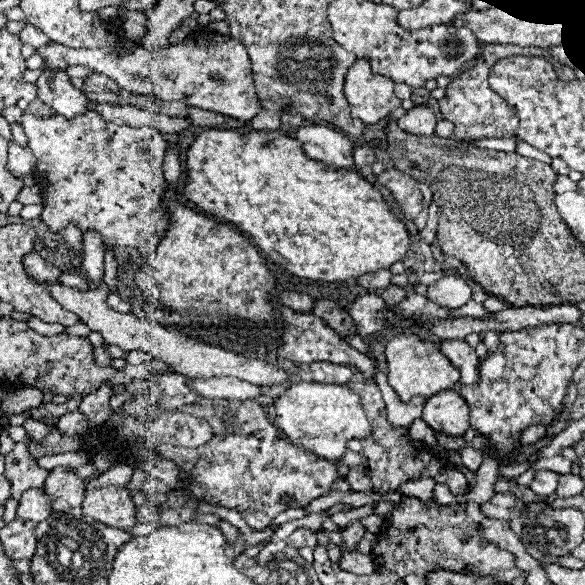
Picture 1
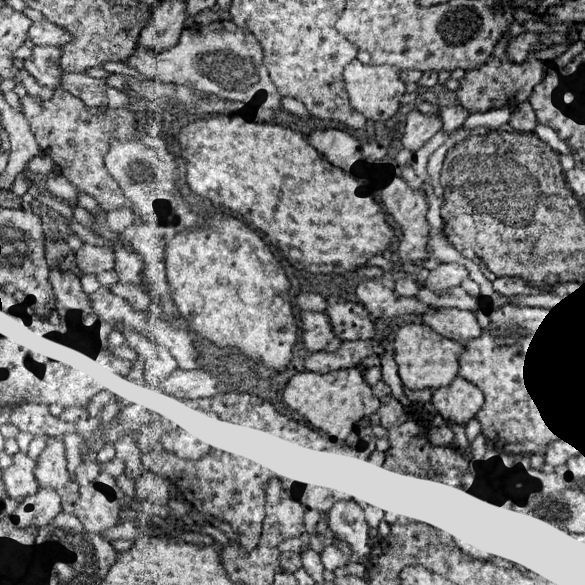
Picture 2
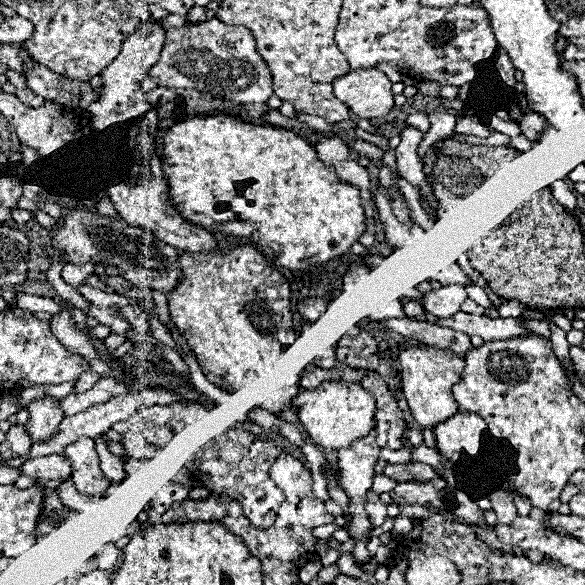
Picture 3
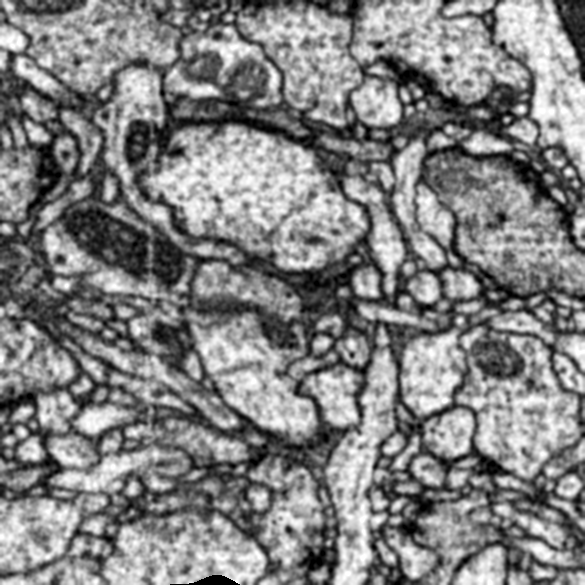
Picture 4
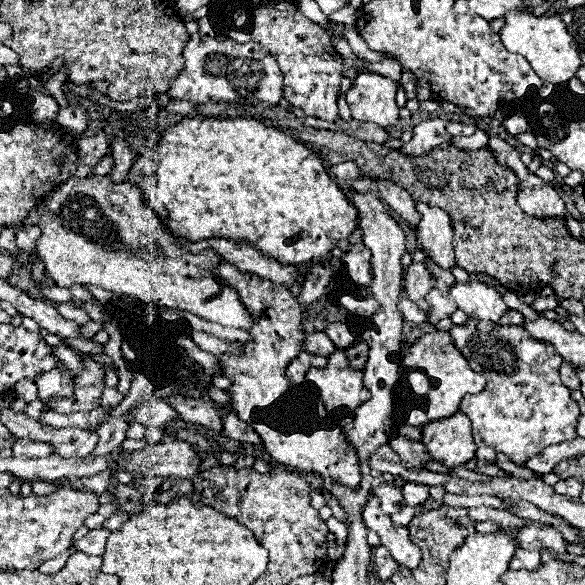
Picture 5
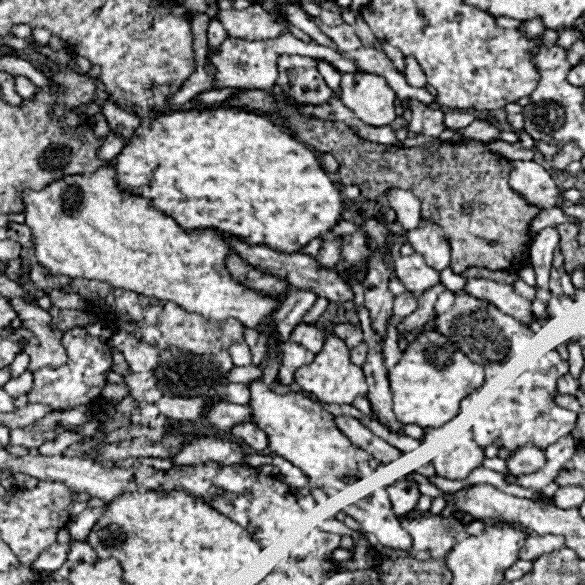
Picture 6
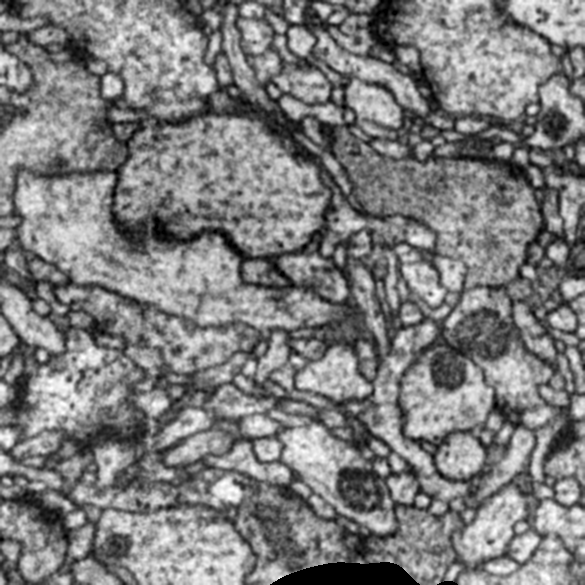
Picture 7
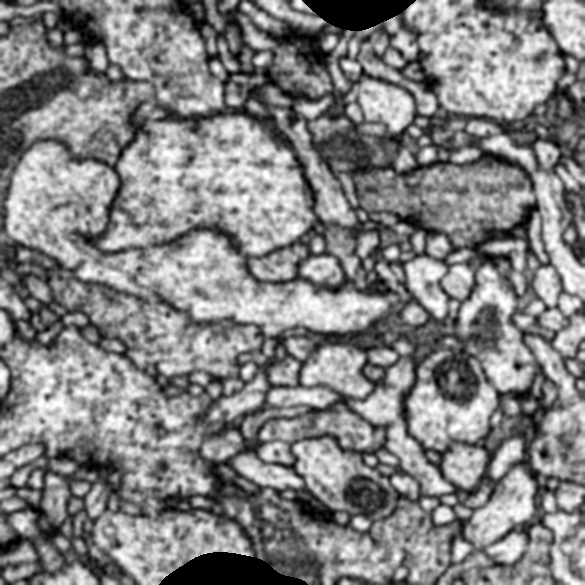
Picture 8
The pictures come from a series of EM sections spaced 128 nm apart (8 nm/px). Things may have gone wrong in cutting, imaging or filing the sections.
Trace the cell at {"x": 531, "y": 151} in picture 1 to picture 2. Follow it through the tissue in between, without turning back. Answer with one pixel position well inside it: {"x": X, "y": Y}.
{"x": 523, "y": 118}

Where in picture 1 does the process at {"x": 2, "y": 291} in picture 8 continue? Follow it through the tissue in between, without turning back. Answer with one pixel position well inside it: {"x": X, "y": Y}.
{"x": 67, "y": 491}

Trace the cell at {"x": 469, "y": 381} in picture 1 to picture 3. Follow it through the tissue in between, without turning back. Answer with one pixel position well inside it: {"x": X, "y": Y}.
{"x": 429, "y": 334}

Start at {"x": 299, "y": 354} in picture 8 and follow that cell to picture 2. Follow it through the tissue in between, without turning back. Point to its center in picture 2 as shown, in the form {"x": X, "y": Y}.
{"x": 317, "y": 327}

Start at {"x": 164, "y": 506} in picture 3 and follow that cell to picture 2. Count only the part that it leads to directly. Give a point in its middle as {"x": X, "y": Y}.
{"x": 152, "y": 488}

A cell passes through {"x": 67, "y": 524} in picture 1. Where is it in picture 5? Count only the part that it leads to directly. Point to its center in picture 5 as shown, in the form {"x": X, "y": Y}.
{"x": 81, "y": 582}

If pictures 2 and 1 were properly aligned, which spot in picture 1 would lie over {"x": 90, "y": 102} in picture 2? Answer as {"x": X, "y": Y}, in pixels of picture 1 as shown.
{"x": 84, "y": 115}

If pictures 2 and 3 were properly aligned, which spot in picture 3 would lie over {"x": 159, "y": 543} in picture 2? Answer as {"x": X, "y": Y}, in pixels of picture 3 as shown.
{"x": 172, "y": 535}

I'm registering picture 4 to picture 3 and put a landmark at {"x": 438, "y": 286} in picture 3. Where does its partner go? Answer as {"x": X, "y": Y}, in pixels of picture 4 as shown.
{"x": 428, "y": 274}

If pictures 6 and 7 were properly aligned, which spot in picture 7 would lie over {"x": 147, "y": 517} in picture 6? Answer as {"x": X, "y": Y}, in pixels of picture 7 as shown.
{"x": 154, "y": 526}

